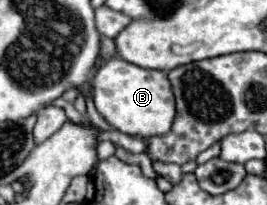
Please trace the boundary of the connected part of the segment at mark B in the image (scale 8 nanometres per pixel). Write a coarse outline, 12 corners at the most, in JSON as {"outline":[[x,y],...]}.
{"outline":[[110,57],[92,79],[98,113],[134,137],[164,135],[164,71]]}

